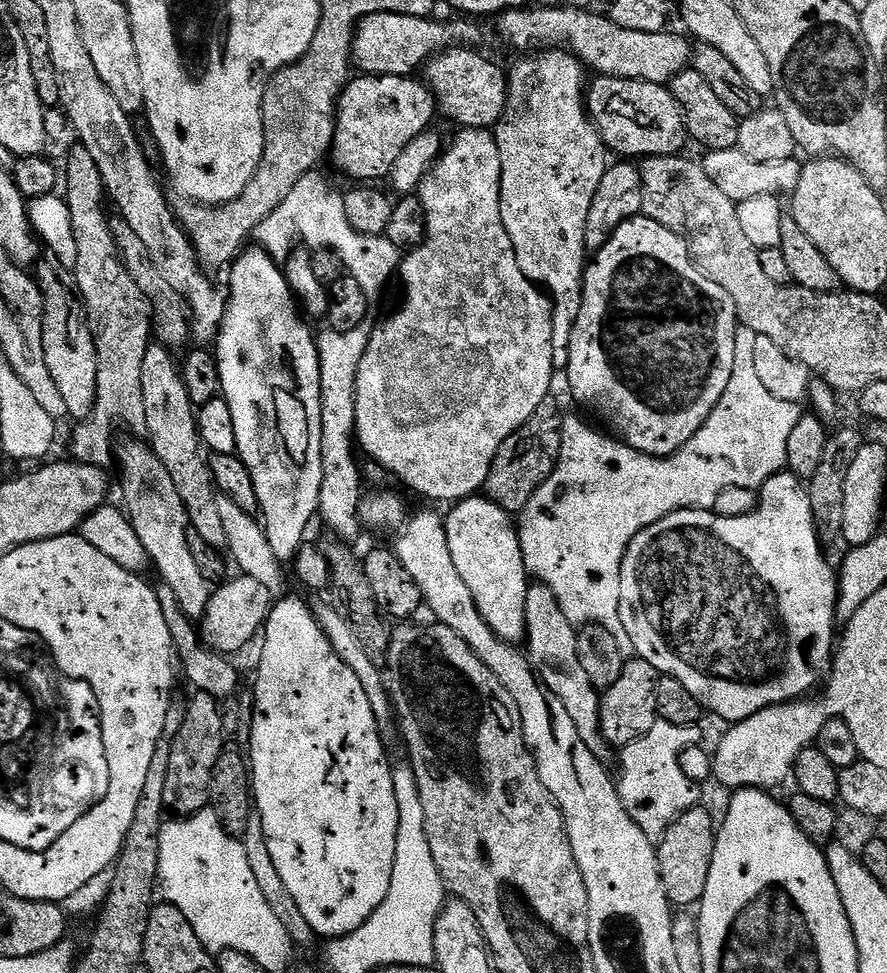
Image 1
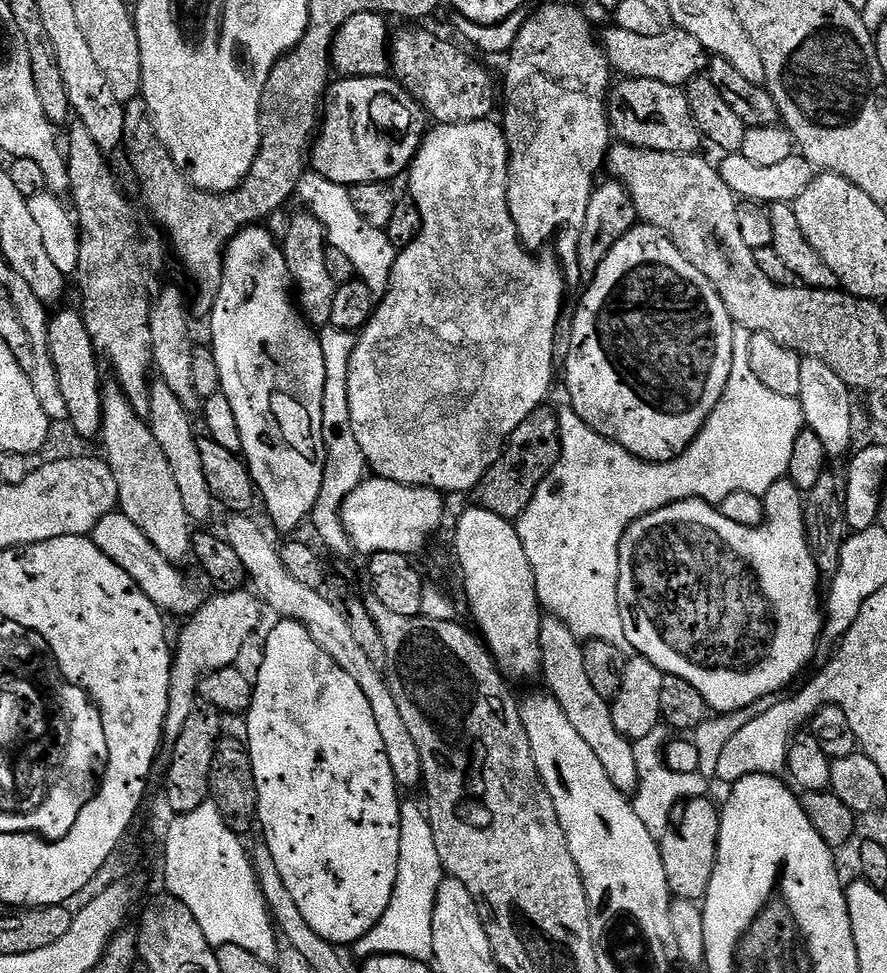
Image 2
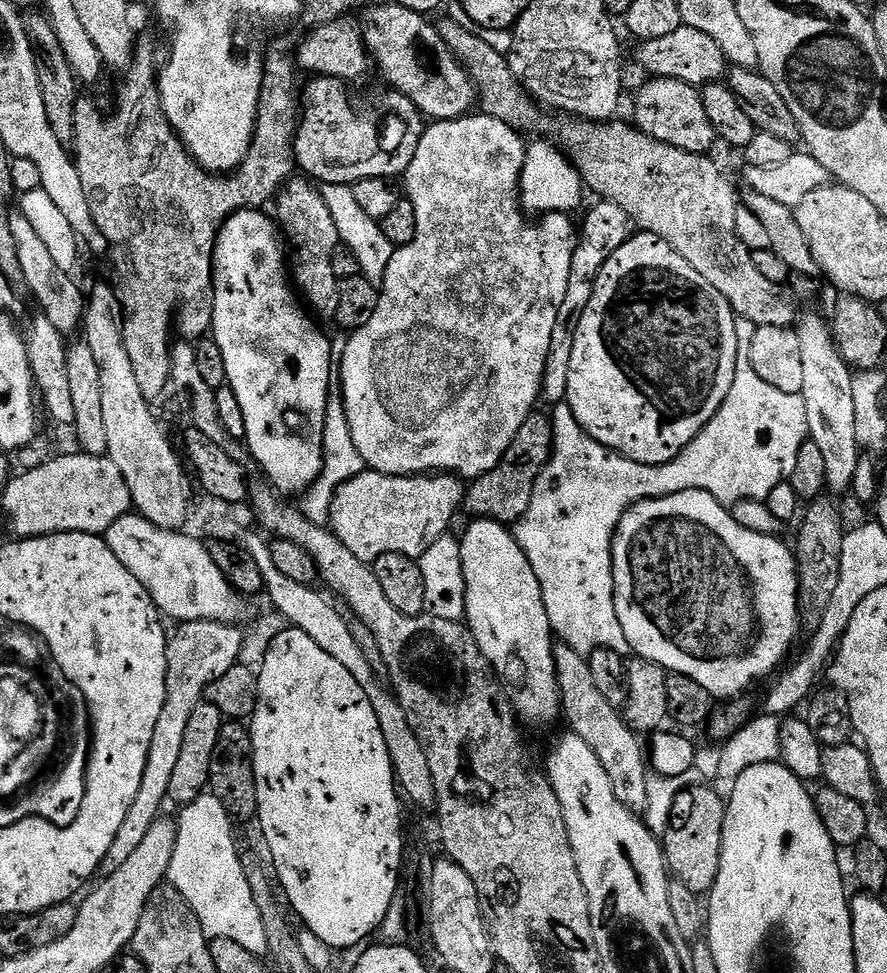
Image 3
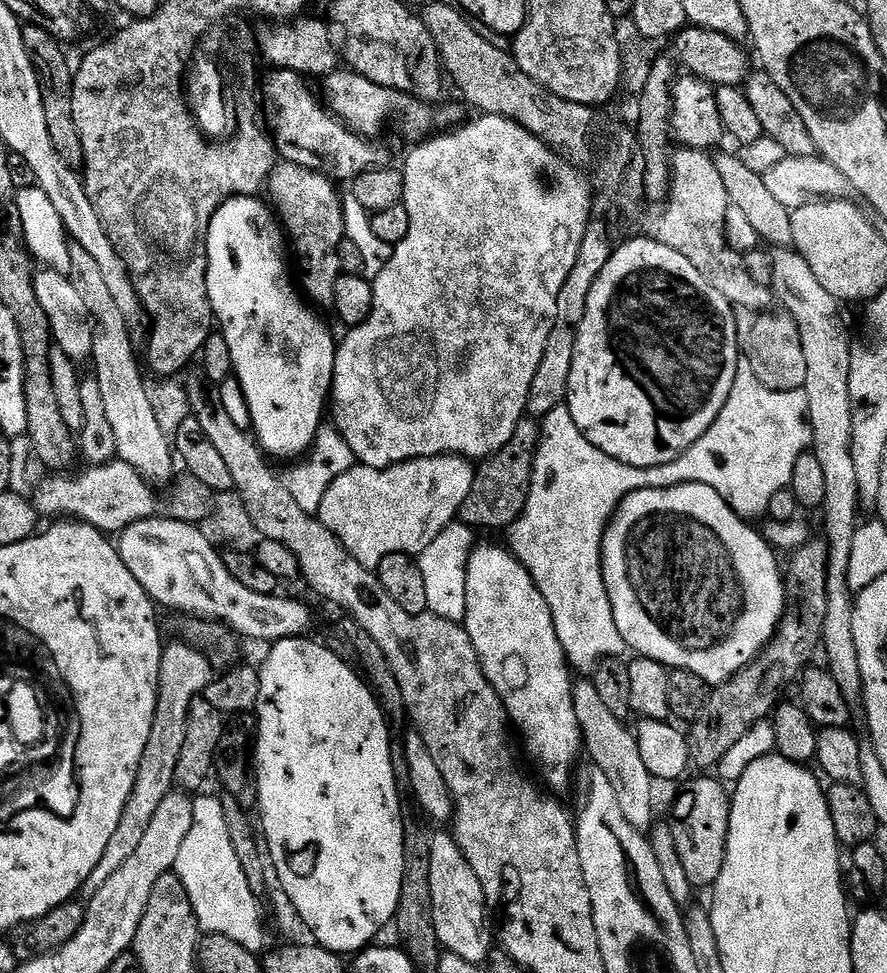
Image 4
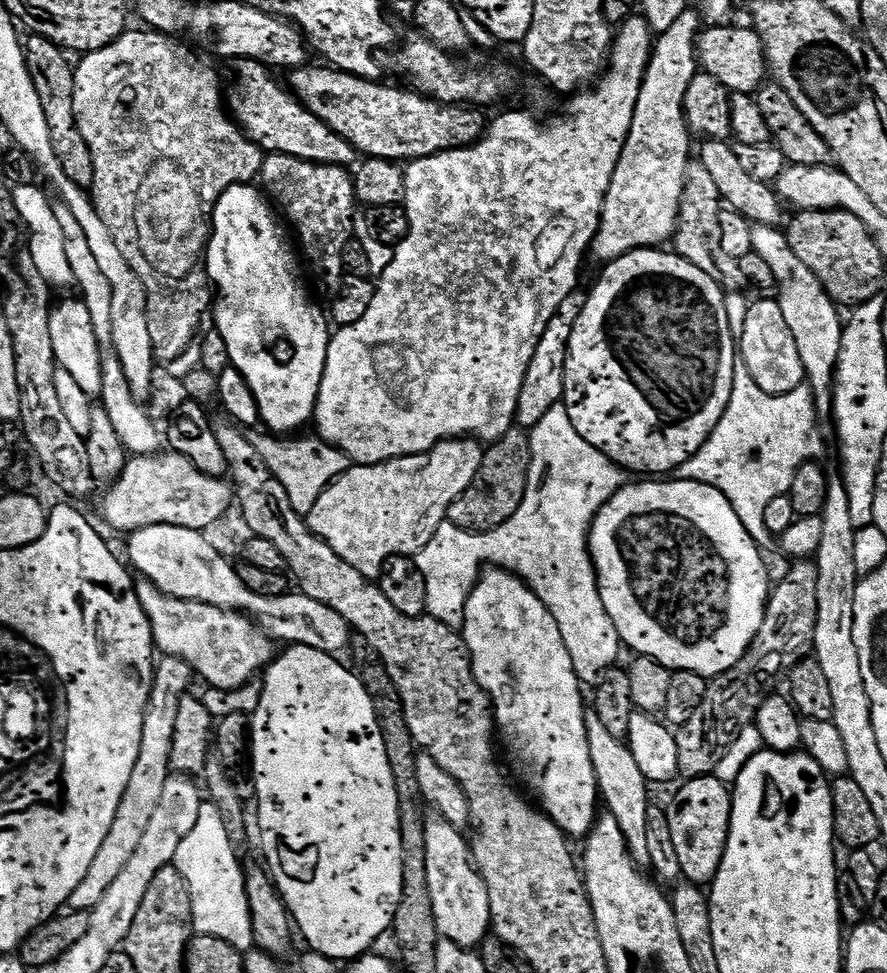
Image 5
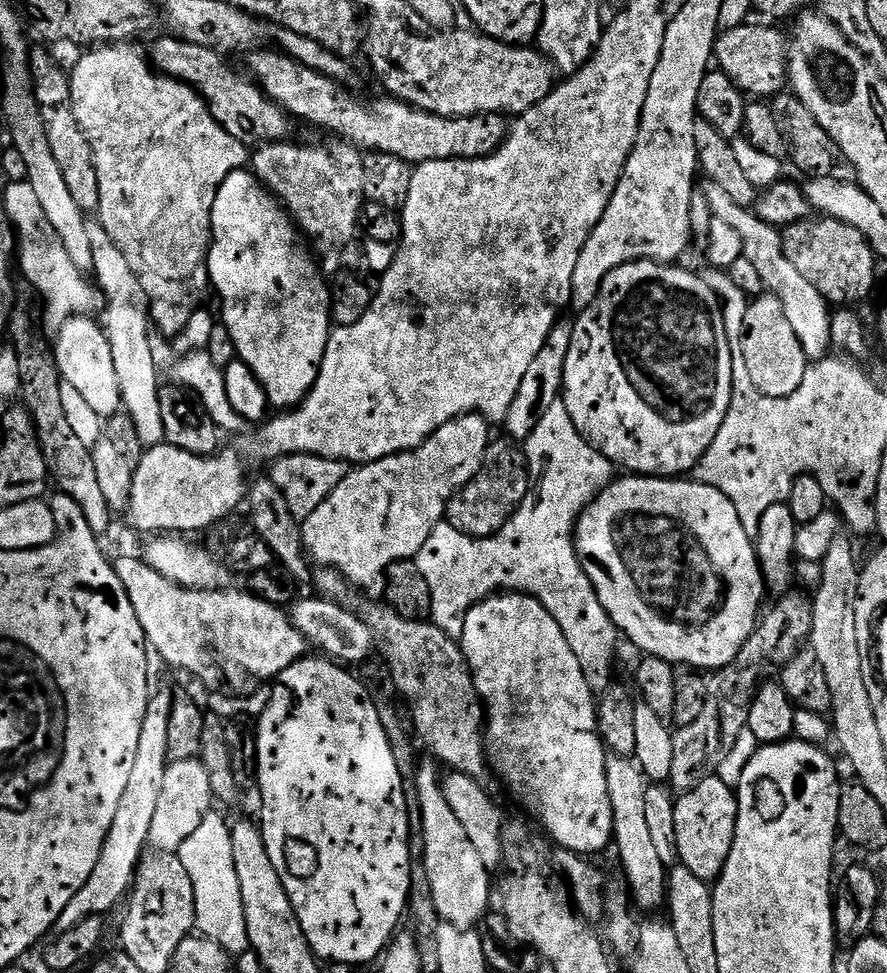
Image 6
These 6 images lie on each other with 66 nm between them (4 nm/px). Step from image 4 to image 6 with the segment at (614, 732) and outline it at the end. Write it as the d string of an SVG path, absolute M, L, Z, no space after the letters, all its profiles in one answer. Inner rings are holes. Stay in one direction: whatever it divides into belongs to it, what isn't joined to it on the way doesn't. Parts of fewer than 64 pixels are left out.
M612 758L608 760L606 766L606 786L610 794L610 802L612 803L612 813L614 814L614 826L612 834L614 837L614 848L620 851L620 864L628 871L628 888L627 891L634 897L635 903L641 904L641 909L652 910L648 908L665 907L668 899L668 874L669 869L662 862L662 858L656 853L654 842L650 835L646 823L646 790L649 788L649 781L643 772L640 771L640 765L632 758Z

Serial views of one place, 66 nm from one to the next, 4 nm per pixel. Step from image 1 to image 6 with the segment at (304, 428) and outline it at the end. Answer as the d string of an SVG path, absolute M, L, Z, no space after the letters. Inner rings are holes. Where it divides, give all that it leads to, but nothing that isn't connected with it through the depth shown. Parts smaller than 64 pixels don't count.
M233 170L225 175L224 181L220 183L220 189L216 192L216 197L212 203L212 239L208 249L208 277L211 280L211 287L220 295L220 300L224 303L224 320L223 327L230 330L230 338L234 338L234 346L236 347L236 355L239 360L246 362L246 366L250 366L250 370L254 370L254 374L262 382L262 386L266 390L268 402L271 407L280 410L296 407L307 395L309 389L312 388L320 369L322 358L325 356L326 346L329 342L329 334L332 329L331 323L331 291L327 283L323 282L323 275L309 252L307 247L304 248L298 244L300 239L298 229L291 216L288 215L283 204L263 187L255 175L248 170Z

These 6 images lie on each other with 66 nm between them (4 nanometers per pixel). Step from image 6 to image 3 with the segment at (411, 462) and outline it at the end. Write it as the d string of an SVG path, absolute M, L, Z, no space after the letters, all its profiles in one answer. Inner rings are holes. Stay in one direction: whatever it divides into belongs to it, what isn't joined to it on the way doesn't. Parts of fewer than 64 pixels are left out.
M366 470L334 494L328 524L346 550L365 562L391 552L419 558L451 529L448 527L456 511L461 511L465 491L465 485L451 474L387 476Z

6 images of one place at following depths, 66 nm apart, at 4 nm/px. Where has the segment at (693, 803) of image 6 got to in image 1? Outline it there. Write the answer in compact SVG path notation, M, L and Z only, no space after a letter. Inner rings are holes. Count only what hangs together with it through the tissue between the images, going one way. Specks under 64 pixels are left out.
M697 806L679 816L659 840L656 857L660 863L662 886L668 895L669 904L677 909L688 910L699 905L700 899L706 894L706 882L710 878L717 831L717 821L712 821L711 814L704 806Z

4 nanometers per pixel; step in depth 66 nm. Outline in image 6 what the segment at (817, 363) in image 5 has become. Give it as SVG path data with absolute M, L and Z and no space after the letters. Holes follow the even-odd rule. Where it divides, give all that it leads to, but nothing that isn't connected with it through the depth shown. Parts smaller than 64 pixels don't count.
M709 183L707 187L708 189L703 189L702 194L708 200L713 217L734 226L734 230L738 230L744 247L743 256L750 258L750 262L754 262L765 289L782 302L782 310L786 310L786 318L790 326L794 326L794 334L798 334L798 342L802 342L802 350L808 356L809 361L825 359L829 355L828 348L833 347L833 309L828 299L818 290L818 286L814 286L814 282L810 282L810 278L806 278L798 270L798 266L794 266L794 262L786 258L781 229L774 228L765 220L760 219L752 208L738 206L738 202L734 202L734 198L730 198L730 194L722 190L722 186Z

